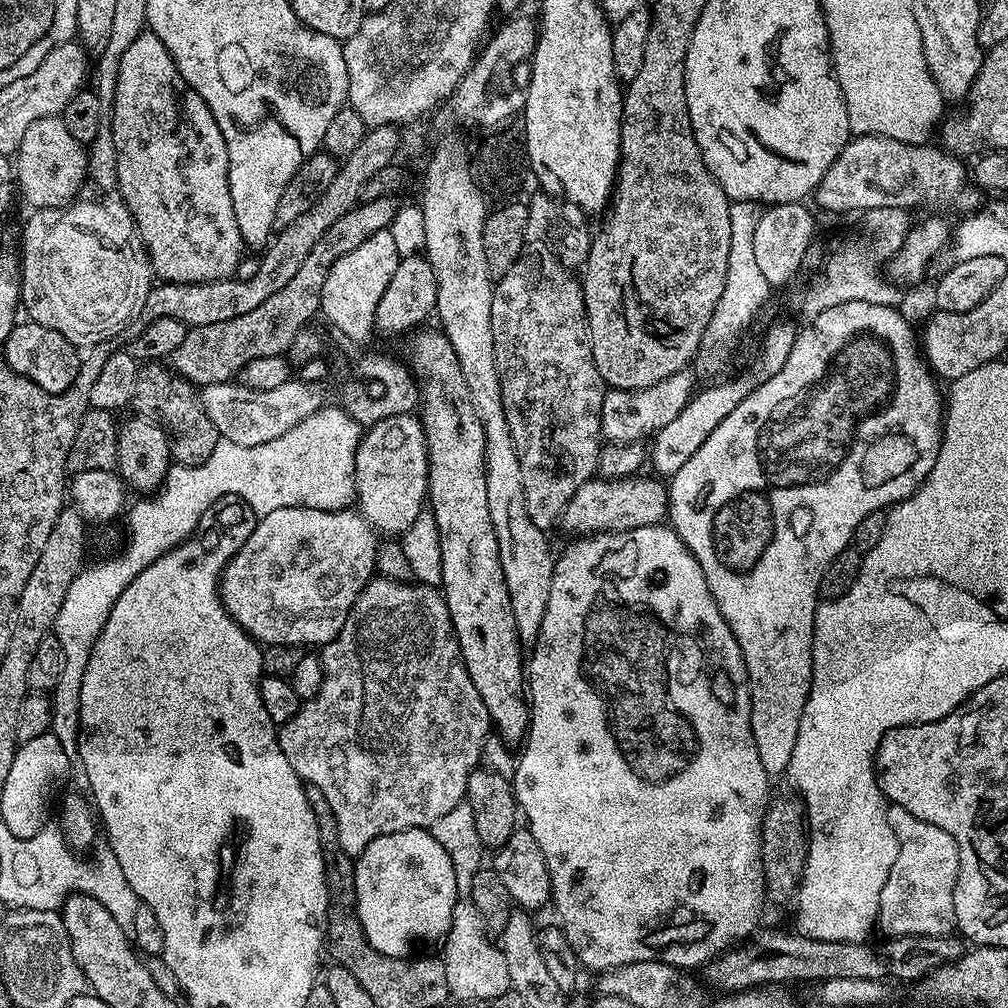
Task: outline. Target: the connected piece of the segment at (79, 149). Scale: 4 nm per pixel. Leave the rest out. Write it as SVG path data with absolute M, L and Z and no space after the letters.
M60 116L38 118L38 122L34 122L30 126L30 130L26 130L20 148L14 154L14 171L19 195L24 195L25 202L32 204L33 209L63 208L77 199L76 191L83 186L84 175L89 175L89 153L86 151L85 145L78 143L70 135L70 130L66 130Z

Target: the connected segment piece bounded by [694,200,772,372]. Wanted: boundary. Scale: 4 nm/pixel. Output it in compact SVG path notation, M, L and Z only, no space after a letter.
M737 200L730 203L730 259L727 263L726 285L718 305L714 310L714 317L699 343L695 365L702 372L714 372L727 358L730 350L728 346L737 338L738 334L759 315L761 307L771 297L772 287L754 256L754 226L758 222L761 209L753 201Z

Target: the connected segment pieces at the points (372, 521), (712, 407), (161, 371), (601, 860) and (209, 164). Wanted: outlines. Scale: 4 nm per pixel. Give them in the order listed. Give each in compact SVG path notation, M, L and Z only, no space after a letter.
M391 414L384 421L369 427L360 437L360 447L356 450L356 500L358 505L360 504L360 512L352 512L353 510L327 512L317 508L283 508L282 510L274 510L270 514L257 519L250 538L246 538L246 542L241 545L240 549L232 553L230 562L224 567L223 574L220 575L220 597L224 603L224 608L238 622L238 626L242 626L242 630L246 630L249 636L261 645L299 644L301 646L309 646L308 644L317 644L317 646L323 646L330 643L338 634L338 630L342 630L342 626L346 622L346 618L350 614L358 594L362 594L362 590L368 585L369 580L373 579L374 573L377 571L378 539L376 540L376 532L402 534L407 528L414 526L414 522L421 512L425 511L428 499L428 447L424 437L424 426L419 415L399 415Z
M781 319L772 322L767 330L760 350L760 359L754 364L754 370L750 374L738 376L722 384L716 384L702 392L697 391L686 407L678 414L669 425L656 433L652 438L650 450L650 462L654 468L653 473L662 478L670 478L678 472L694 456L698 447L706 442L706 438L713 432L715 426L726 418L730 411L734 410L742 400L751 394L754 389L764 381L768 381L782 370L786 360L790 356L796 341L797 325Z
M148 362L141 367L134 382L131 411L137 417L154 422L168 436L172 460L186 466L198 466L210 458L214 446L222 439L219 430L210 422L200 401L197 385L191 384L164 362Z
M663 523L651 524L645 528L631 528L625 532L598 532L571 541L573 544L564 553L555 557L552 566L552 581L550 582L550 598L546 602L546 614L542 618L542 626L536 635L535 644L531 645L532 657L526 660L526 688L530 693L530 725L525 744L518 756L518 767L512 780L512 789L516 795L519 811L528 819L527 831L534 834L544 857L548 873L552 879L551 903L556 904L556 912L560 915L558 927L568 940L571 955L577 961L581 960L588 968L593 968L596 974L618 969L626 964L656 960L677 970L700 968L712 963L718 954L724 954L733 946L747 941L748 936L760 924L760 915L766 909L766 893L764 890L764 864L760 861L760 831L764 825L764 813L768 810L768 783L770 777L758 758L756 743L752 737L752 698L748 683L748 671L744 668L744 655L726 622L726 618L718 610L716 599L710 592L710 586L704 577L702 566L694 558L694 554L684 545L682 538L670 526Z
M151 30L138 34L138 38L127 47L118 62L117 88L114 90L110 123L116 151L116 184L120 187L120 196L124 199L125 206L128 207L127 215L148 253L153 273L161 281L170 284L202 284L235 277L236 268L245 255L246 245L242 238L242 230L238 230L238 218L234 218L234 202L230 199L230 158L226 150L226 138L222 138L222 130L218 130L218 122L214 122L214 114L210 114L206 102L202 102L202 98L189 86L186 78L182 78L174 58L170 58L170 50L162 46L162 38L155 36Z

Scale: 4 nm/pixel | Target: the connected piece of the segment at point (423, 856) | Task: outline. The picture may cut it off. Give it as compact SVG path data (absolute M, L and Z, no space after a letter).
M411 828L398 830L394 834L382 834L382 838L374 838L374 842L370 842L366 850L355 857L354 863L356 913L370 946L374 946L378 954L411 957L417 950L423 949L420 948L423 944L443 941L448 934L454 906L461 891L454 874L454 862L450 862L450 854L446 854L442 842L438 842L438 838L434 838L429 829Z

